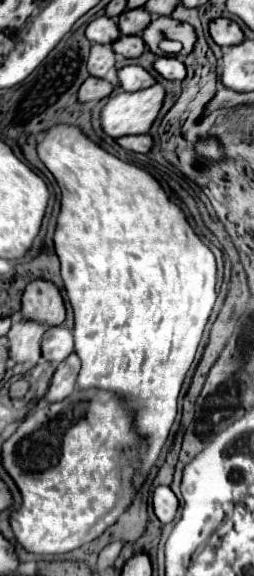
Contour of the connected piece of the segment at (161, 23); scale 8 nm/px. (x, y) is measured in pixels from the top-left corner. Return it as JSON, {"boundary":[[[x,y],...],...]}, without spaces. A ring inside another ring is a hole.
{"boundary":[[[159,16],[149,24],[149,28],[145,28],[143,40],[157,56],[165,56],[165,52],[159,48],[161,40],[179,40],[183,44],[183,54],[189,54],[197,42],[197,34],[191,24],[179,22],[171,16]]]}

